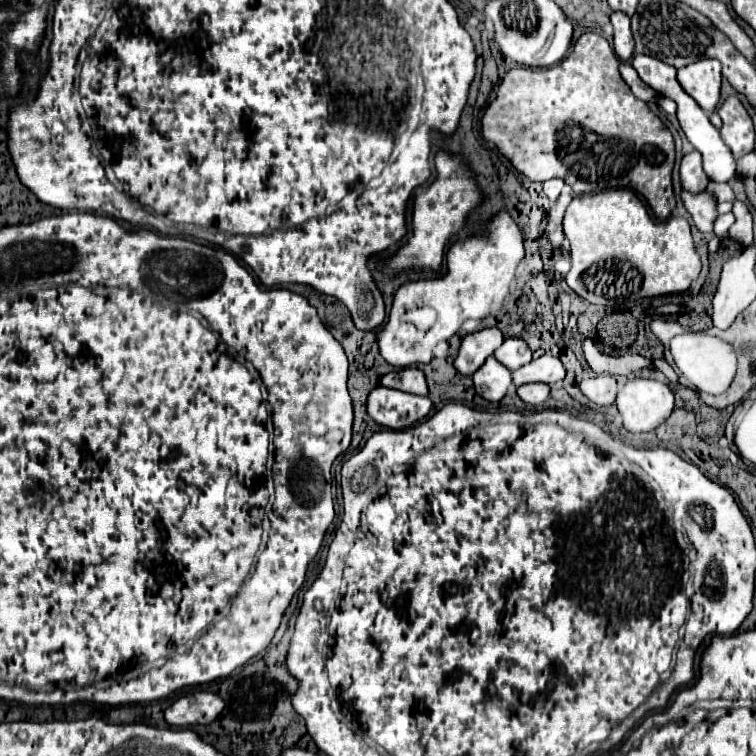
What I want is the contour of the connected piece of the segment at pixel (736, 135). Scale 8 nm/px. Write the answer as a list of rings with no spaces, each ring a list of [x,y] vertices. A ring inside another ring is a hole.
[[[729,96],[719,108],[717,114],[723,120],[721,138],[735,158],[741,158],[755,150],[755,128],[747,108],[737,96]]]

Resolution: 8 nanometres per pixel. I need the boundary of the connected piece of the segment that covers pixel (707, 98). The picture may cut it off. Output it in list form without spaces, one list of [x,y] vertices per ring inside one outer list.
[[[703,58],[677,70],[677,80],[683,90],[705,110],[713,112],[719,102],[721,90],[721,64],[719,60]]]

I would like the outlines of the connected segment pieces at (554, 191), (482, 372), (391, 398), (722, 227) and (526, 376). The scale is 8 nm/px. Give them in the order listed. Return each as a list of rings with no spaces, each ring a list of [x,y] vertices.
[[[553,178],[553,180],[543,182],[543,192],[549,196],[549,200],[557,200],[563,186],[565,186],[565,182],[561,178]]]
[[[489,356],[485,364],[473,374],[473,382],[477,394],[489,402],[499,402],[511,386],[511,372],[493,356]]]
[[[377,386],[367,398],[367,412],[377,424],[391,430],[403,430],[417,424],[431,412],[431,400],[427,396]]]
[[[729,212],[729,214],[721,214],[717,220],[715,220],[715,226],[713,226],[713,230],[715,230],[715,236],[723,236],[723,234],[727,234],[727,230],[729,230],[729,226],[735,222],[735,218],[733,218],[733,214]]]
[[[541,356],[531,360],[529,364],[521,366],[513,372],[513,384],[529,384],[529,382],[545,382],[555,384],[565,378],[565,368],[559,358],[555,356]]]

